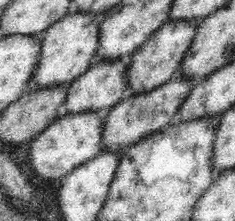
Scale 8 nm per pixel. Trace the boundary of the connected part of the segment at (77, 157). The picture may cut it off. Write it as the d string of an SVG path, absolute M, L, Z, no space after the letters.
M84 111L84 113L66 113L52 121L48 127L37 134L29 149L30 167L42 179L63 179L76 167L94 159L102 151L104 112Z

